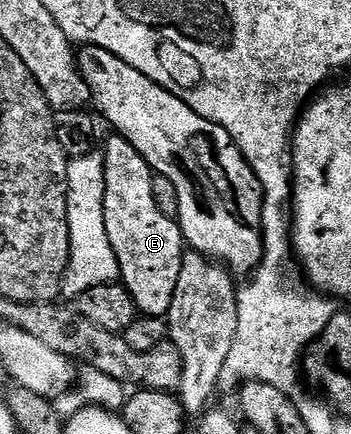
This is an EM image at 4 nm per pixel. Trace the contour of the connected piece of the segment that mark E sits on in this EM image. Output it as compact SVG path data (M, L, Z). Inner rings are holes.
M112 134L105 146L104 156L104 215L106 216L107 236L114 248L115 258L119 262L121 281L134 296L137 311L145 317L167 317L173 302L174 289L177 288L181 261L186 253L185 240L179 223L161 211L154 201L154 171L146 164L145 158L124 137Z

